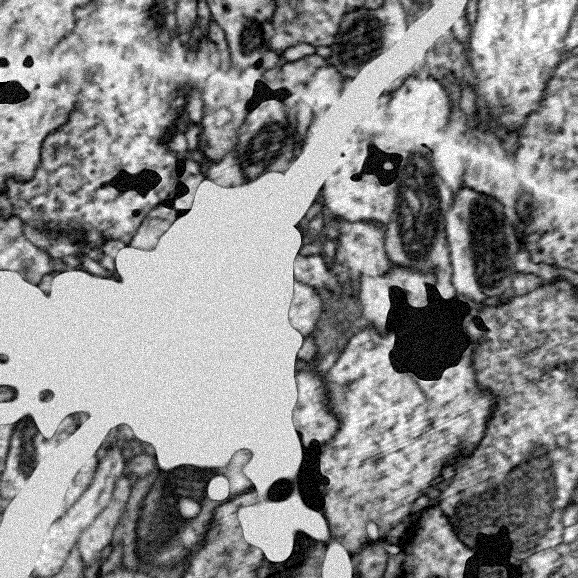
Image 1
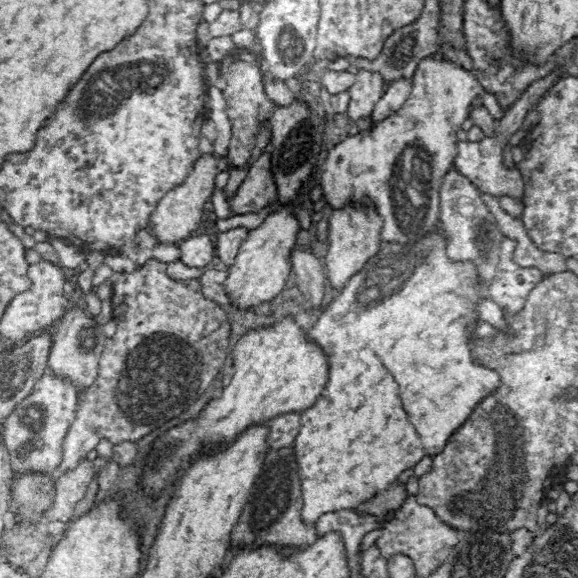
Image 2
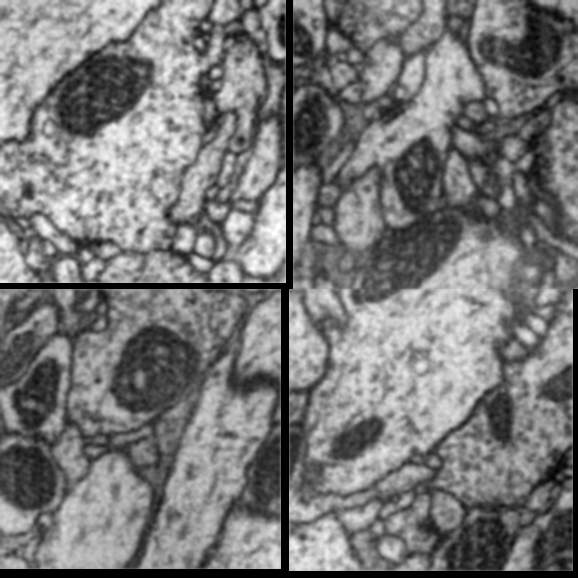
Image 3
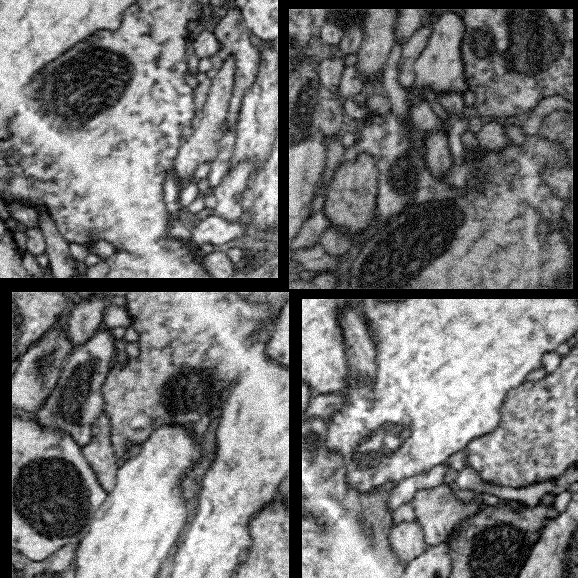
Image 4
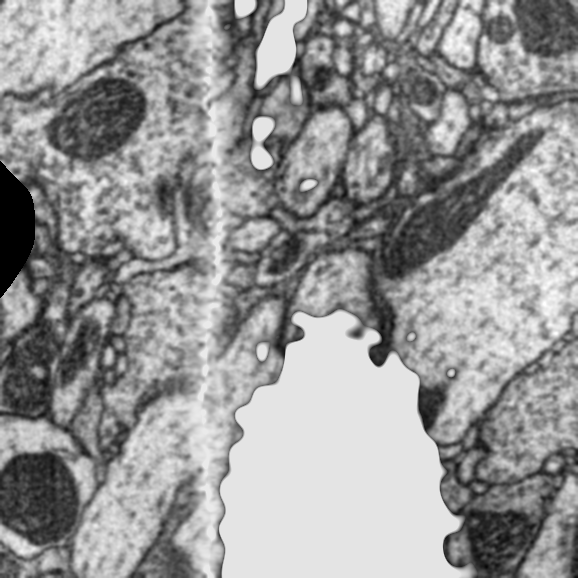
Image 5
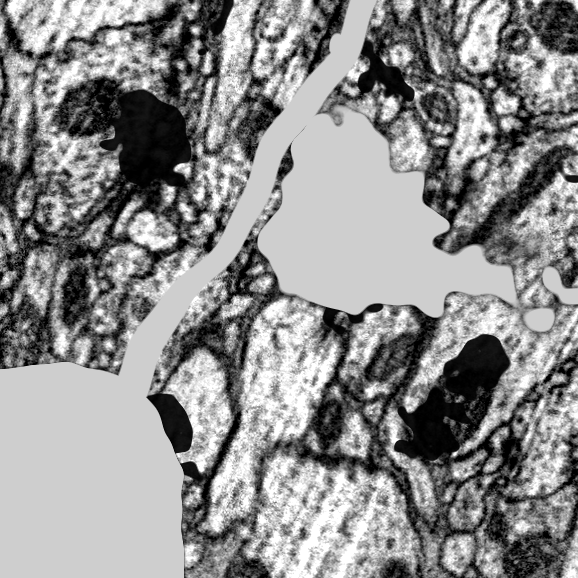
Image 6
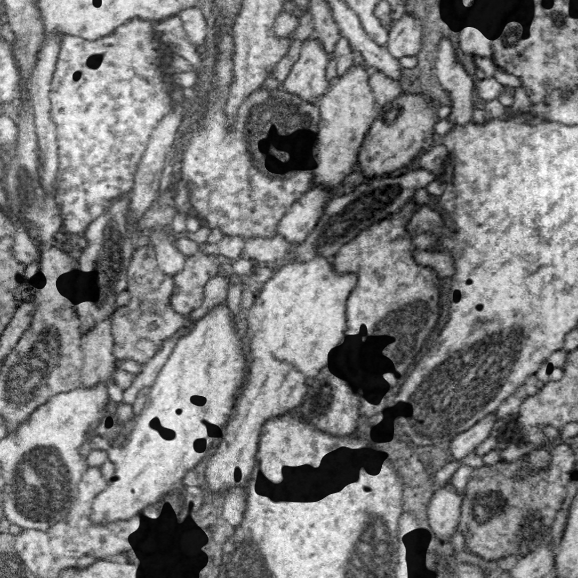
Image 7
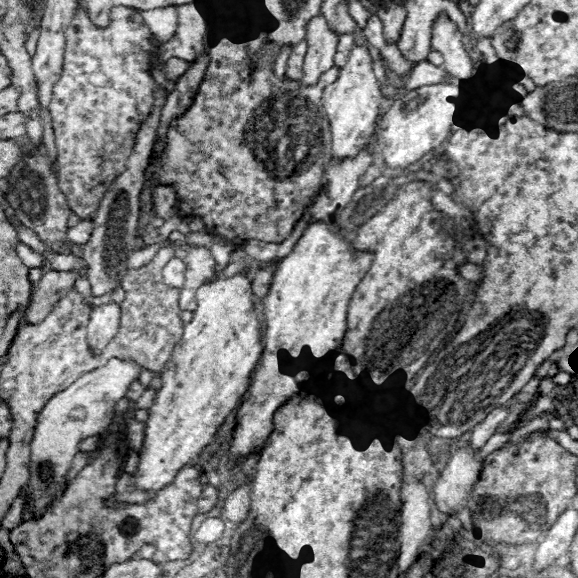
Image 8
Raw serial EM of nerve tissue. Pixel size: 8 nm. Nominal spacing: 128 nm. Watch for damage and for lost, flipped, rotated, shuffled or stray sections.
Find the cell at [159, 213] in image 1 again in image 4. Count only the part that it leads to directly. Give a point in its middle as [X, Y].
[202, 148]

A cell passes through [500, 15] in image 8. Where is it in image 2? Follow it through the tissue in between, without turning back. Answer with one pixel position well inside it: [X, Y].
[398, 167]

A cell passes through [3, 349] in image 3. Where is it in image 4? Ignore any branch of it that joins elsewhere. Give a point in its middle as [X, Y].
[81, 326]

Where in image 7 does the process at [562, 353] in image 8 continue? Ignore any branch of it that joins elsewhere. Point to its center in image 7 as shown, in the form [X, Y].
[573, 341]

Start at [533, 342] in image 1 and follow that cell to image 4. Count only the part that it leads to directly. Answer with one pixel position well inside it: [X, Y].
[545, 426]

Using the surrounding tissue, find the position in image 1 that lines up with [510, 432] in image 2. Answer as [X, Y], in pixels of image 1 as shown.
[539, 446]

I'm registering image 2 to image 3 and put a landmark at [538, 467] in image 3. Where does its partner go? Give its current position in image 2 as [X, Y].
[543, 474]

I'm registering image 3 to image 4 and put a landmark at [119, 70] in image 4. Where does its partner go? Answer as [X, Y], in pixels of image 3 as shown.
[133, 82]

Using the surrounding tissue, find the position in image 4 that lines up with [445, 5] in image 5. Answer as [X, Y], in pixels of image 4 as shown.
[435, 15]

